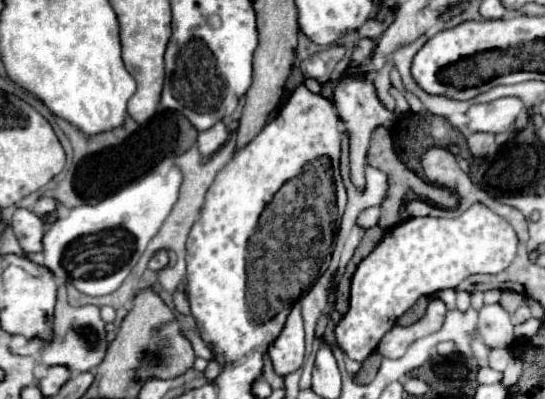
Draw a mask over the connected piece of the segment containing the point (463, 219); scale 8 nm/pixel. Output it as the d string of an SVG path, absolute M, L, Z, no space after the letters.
M474 203L456 219L412 217L398 223L358 265L350 287L350 309L336 327L336 341L350 359L362 363L418 297L454 289L476 273L496 275L504 271L516 257L516 247L518 237L512 225L482 203Z

